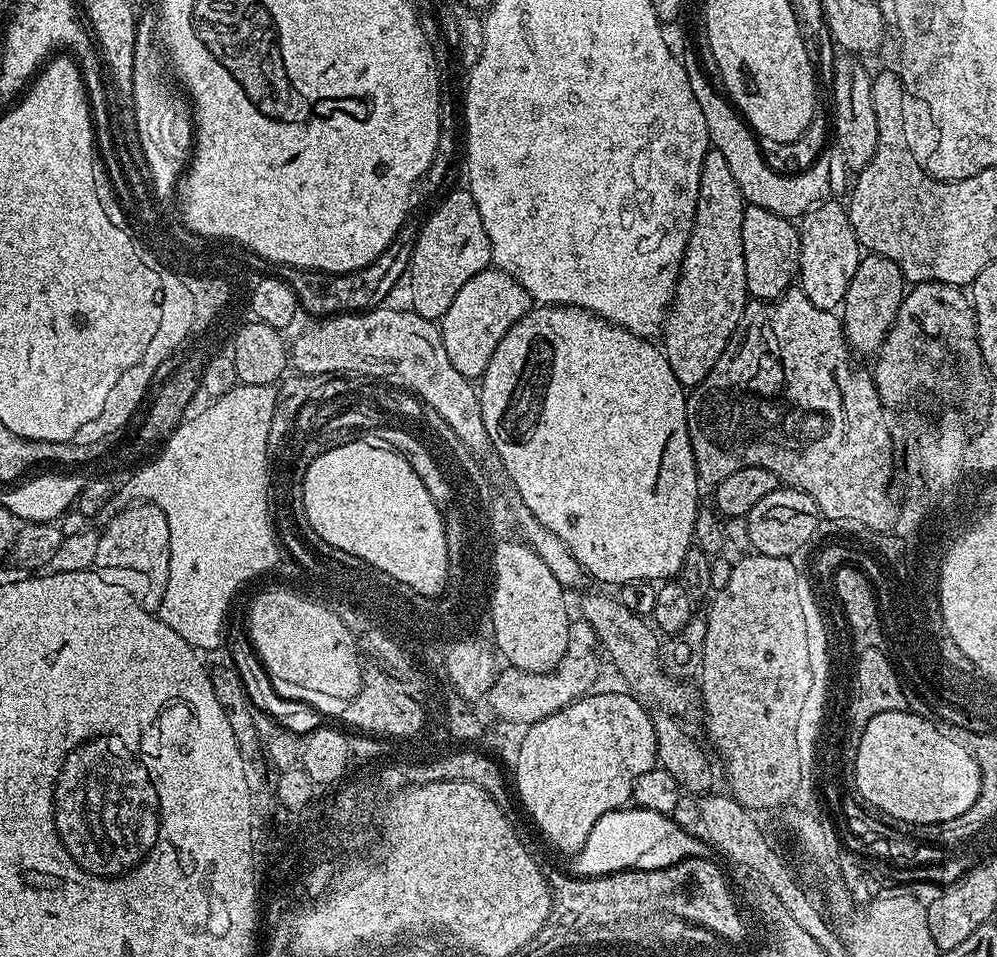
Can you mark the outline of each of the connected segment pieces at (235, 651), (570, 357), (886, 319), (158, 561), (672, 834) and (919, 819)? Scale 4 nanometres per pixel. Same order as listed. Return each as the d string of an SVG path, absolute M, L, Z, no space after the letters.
M239 602L233 603L229 607L229 615L226 620L225 649L228 648L231 656L230 662L238 670L239 677L242 678L243 686L246 687L247 696L256 707L271 716L273 721L284 731L293 735L307 736L316 728L321 727L322 715L317 709L303 701L294 701L280 697L276 692L264 665L256 656L253 650L252 641L249 639L246 629L247 607Z
M536 306L533 307L531 312L527 312L517 324L510 326L510 330L506 330L506 334L498 342L498 350L494 350L494 354L490 358L490 366L486 366L483 377L478 384L478 395L480 397L480 405L482 406L482 422L486 422L486 434L490 434L490 442L493 444L494 450L498 454L501 464L504 466L504 473L514 482L514 486L518 490L522 502L530 510L530 514L534 514L534 518L538 518L538 522L542 522L542 526L546 526L546 530L552 530L554 534L558 534L558 538L562 538L562 541L566 542L566 546L573 552L574 558L584 567L593 581L601 580L602 583L613 584L613 586L619 586L631 580L663 582L679 577L680 567L686 558L686 550L694 547L692 539L692 535L694 534L694 518L696 517L696 511L702 507L702 500L700 500L702 485L700 477L696 474L694 450L690 446L690 434L686 426L686 402L688 401L686 390L680 385L678 378L674 378L674 370L670 370L670 362L665 358L663 351L657 345L655 348L652 343L651 339L635 336L630 330L626 330L617 324L611 324L608 320L594 315L593 312L587 312L585 308Z
M875 254L861 255L858 270L854 270L854 278L850 278L850 286L842 305L844 337L853 349L861 348L869 353L879 349L902 306L905 291L906 281L902 270L898 270L890 258Z
M143 502L135 506L118 513L100 532L94 568L106 582L122 586L138 606L155 613L166 594L166 578L170 574L170 526L166 526L166 514L158 506Z
M635 806L616 809L607 812L594 824L586 842L573 855L571 873L578 878L600 877L621 870L664 869L686 858L706 858L709 845L694 834L657 811Z
M912 710L882 713L873 718L865 728L857 746L856 782L865 805L871 805L877 813L885 812L886 817L905 825L937 824L958 814L966 814L974 806L974 798L980 793L980 767L972 753L947 731L939 732L931 719L915 714Z

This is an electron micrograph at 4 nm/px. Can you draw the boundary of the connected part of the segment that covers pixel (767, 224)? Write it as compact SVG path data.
M748 204L742 218L742 250L746 262L746 286L752 300L779 300L793 287L800 271L800 233L789 217Z

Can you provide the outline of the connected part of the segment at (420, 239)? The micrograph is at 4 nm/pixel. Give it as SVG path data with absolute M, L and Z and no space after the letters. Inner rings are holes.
M467 190L452 192L432 212L432 217L424 224L421 232L417 231L412 245L412 259L406 275L411 280L414 290L414 302L411 311L417 312L422 318L439 322L450 310L450 302L482 270L486 270L492 264L492 251L490 250L490 238L486 234L486 226L482 226L482 214L478 214L478 206L474 198Z

